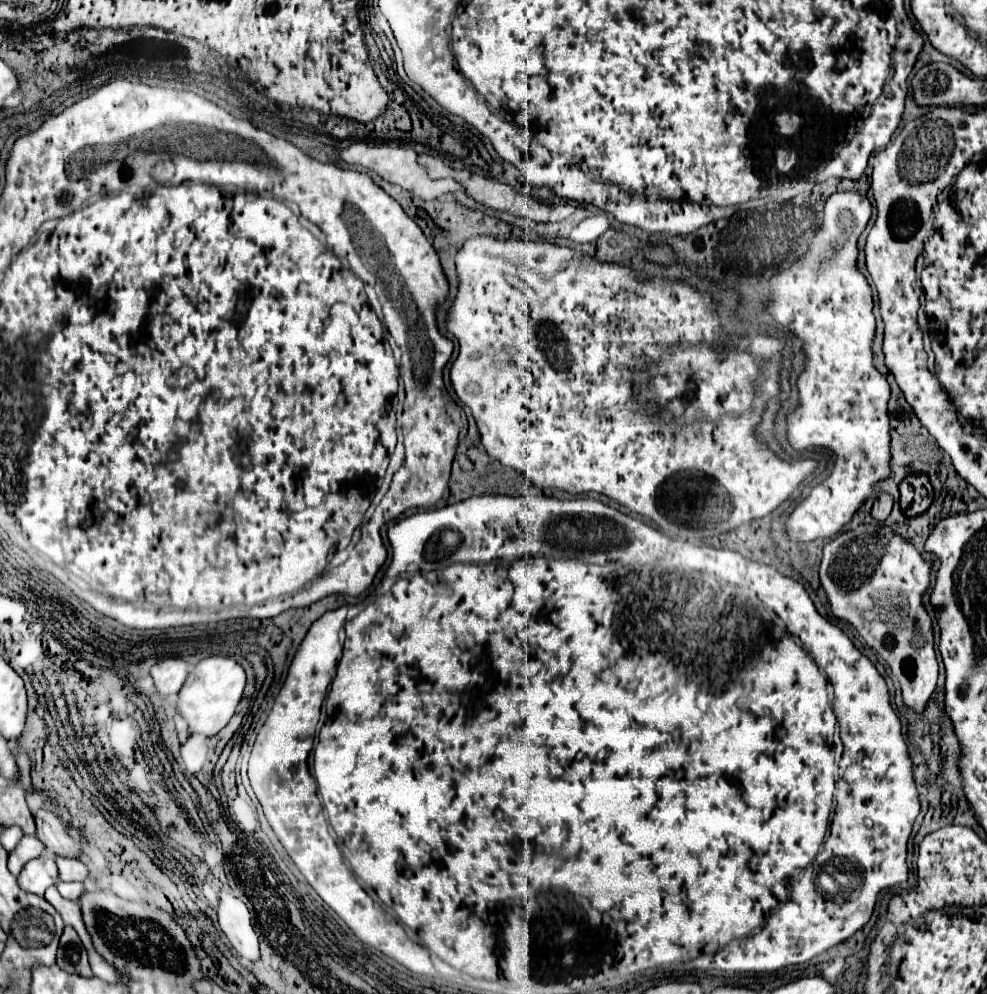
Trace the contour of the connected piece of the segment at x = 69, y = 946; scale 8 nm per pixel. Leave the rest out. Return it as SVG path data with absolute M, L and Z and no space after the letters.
M65 927L57 951L57 965L67 973L77 973L81 977L91 977L91 967L87 959L87 951L79 941L79 935L73 927Z

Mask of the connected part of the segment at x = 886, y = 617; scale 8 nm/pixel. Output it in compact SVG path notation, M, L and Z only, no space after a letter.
M877 521L831 539L823 547L819 569L833 615L849 621L867 645L887 661L901 683L905 703L917 713L925 711L939 671L933 649L933 623L921 601L929 587L929 573L931 563L921 557L913 543Z

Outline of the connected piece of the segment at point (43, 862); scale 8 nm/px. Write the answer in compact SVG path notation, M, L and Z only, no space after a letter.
M37 857L37 859L27 861L17 881L23 891L33 893L33 895L43 895L47 887L57 883L57 877L59 873L57 873L55 861L51 857Z

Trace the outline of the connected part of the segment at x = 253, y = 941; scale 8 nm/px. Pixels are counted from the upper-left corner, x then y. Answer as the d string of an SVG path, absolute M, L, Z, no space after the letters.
M229 891L221 893L219 927L239 957L251 963L259 961L259 939L251 925L249 909L241 899L237 899Z

